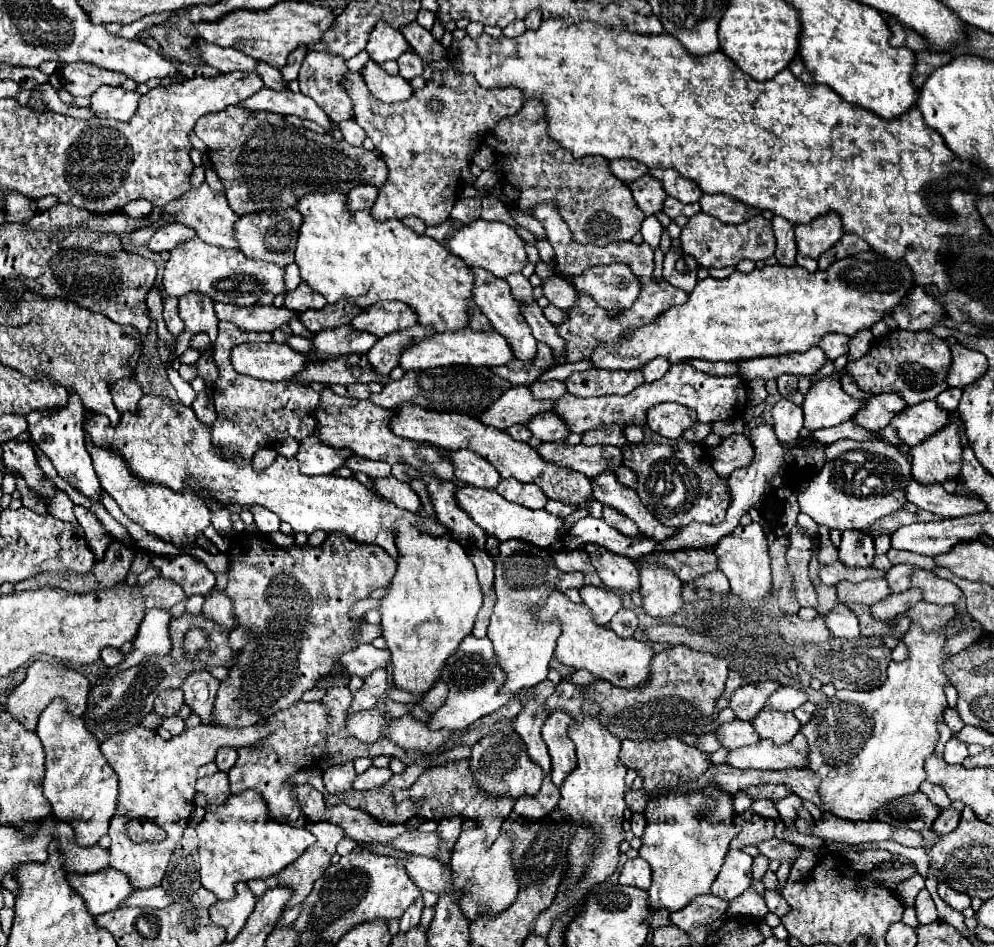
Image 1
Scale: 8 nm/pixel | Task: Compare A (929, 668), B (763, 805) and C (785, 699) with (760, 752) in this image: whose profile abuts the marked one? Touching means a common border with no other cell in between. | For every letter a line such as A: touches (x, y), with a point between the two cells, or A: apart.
A: touches (808, 759)
B: apart
C: apart

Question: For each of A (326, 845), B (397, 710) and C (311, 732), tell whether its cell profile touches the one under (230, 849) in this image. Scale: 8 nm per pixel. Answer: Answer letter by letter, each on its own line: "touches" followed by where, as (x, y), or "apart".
A: touches (290, 862)
B: apart
C: touches (268, 808)

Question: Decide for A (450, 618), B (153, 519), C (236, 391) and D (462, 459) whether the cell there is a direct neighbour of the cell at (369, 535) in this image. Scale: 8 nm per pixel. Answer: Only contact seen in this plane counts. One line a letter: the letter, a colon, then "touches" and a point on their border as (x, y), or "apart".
A: touches (416, 525)
B: touches (143, 479)
C: touches (224, 456)
D: apart

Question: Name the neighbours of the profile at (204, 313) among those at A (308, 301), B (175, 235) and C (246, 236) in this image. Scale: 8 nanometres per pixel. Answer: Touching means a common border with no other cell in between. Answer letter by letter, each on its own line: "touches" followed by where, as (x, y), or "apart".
A: apart
B: apart
C: apart

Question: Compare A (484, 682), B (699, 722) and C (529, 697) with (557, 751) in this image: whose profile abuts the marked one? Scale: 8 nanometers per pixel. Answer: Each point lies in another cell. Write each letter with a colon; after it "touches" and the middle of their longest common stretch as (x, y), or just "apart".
A: apart
B: touches (564, 711)
C: touches (546, 745)

